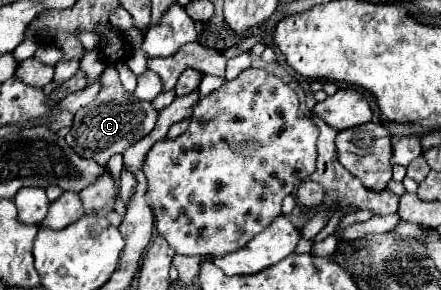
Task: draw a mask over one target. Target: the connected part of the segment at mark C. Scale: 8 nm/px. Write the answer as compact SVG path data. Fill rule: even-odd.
M106 67L102 73L102 91L98 93L96 101L82 107L74 115L74 125L66 135L66 143L86 159L94 159L100 165L106 165L108 159L116 153L124 153L132 143L146 137L156 125L158 113L152 109L150 103L136 99L136 95L126 93L118 71L114 67Z

